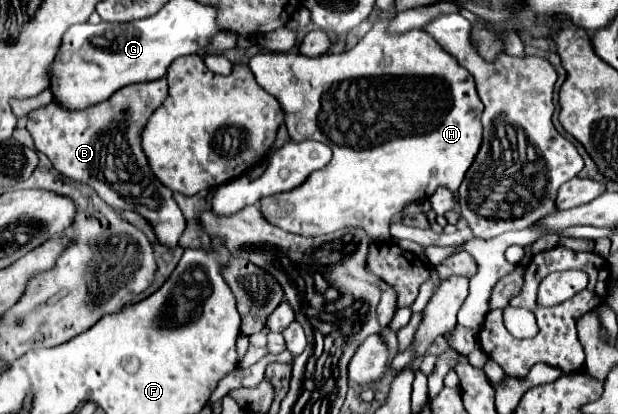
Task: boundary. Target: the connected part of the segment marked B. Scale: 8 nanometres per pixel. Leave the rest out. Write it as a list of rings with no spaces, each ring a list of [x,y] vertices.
[[[162,78],[162,80],[154,80],[154,84],[130,84],[126,88],[120,88],[118,92],[114,92],[114,96],[110,96],[110,100],[106,100],[106,104],[96,104],[94,108],[86,108],[82,112],[70,112],[70,110],[64,110],[50,102],[48,106],[36,108],[28,114],[26,128],[28,128],[30,136],[34,138],[36,150],[46,154],[48,160],[52,162],[52,166],[62,176],[72,178],[76,182],[90,184],[98,192],[98,196],[116,210],[132,210],[132,212],[144,216],[148,220],[148,224],[154,228],[158,242],[166,248],[176,248],[178,238],[182,236],[182,232],[186,228],[186,220],[184,220],[172,192],[166,186],[162,186],[150,172],[146,156],[140,148],[140,138],[138,138],[138,132],[142,130],[146,120],[152,116],[152,112],[164,102],[166,94],[168,94],[168,84],[166,84],[166,78]]]

